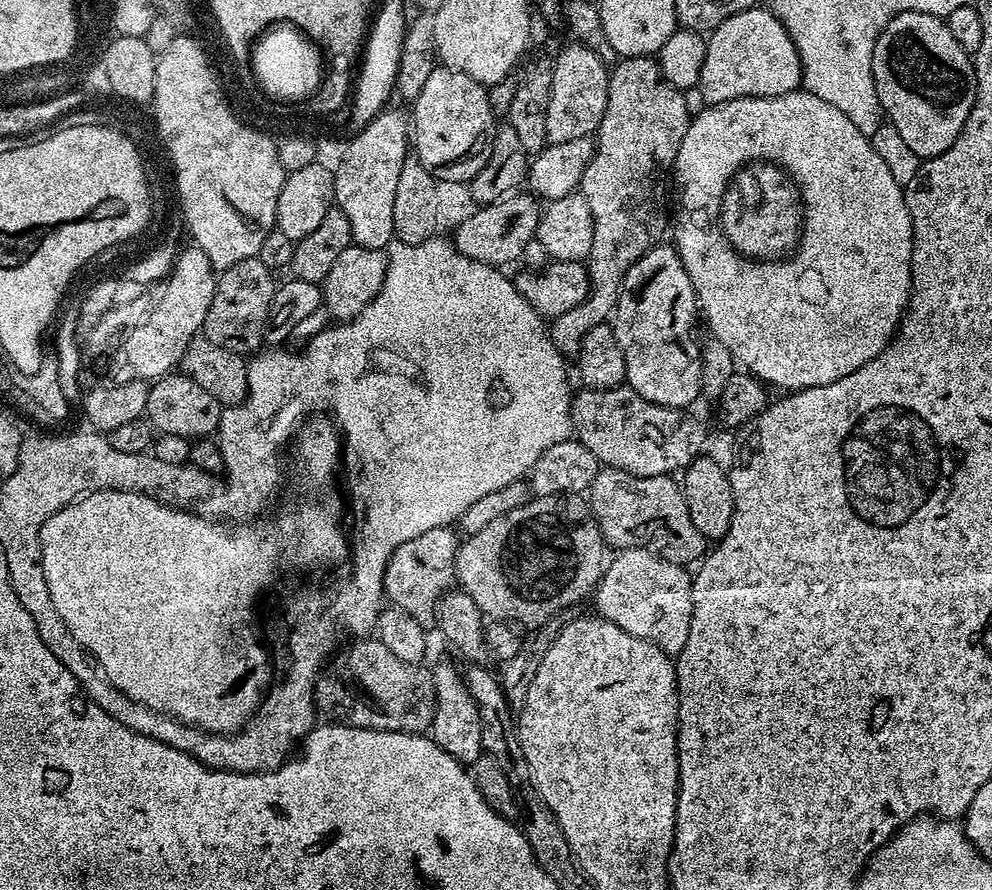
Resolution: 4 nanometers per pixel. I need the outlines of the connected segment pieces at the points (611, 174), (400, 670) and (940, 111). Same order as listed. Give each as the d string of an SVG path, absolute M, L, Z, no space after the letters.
M652 56L623 57L609 71L606 110L602 114L602 122L595 130L594 151L578 189L580 195L586 198L586 206L590 206L590 218L594 226L594 242L590 242L590 254L586 261L588 293L582 302L578 302L578 306L574 306L574 310L555 317L550 324L552 341L560 349L561 356L571 357L574 350L579 350L582 346L582 338L586 338L586 334L590 334L594 326L613 319L622 282L630 266L634 266L634 262L638 262L642 254L657 247L663 241L660 239L663 238L664 231L667 228L669 231L668 180L670 184L670 173L676 162L678 146L682 146L682 138L686 138L689 123L690 115L683 91L666 82L659 63Z
M378 641L377 644L362 644L358 646L350 655L352 664L358 672L358 678L384 704L388 720L392 720L391 725L398 726L398 732L414 733L416 735L425 733L432 725L434 718L435 690L431 678L431 673L421 665L415 665L400 660Z
M898 13L882 30L874 46L872 73L881 113L886 117L887 123L892 124L898 134L902 134L902 139L910 145L914 154L922 158L937 156L954 146L954 138L958 138L974 106L976 65L973 57L960 45L958 38L950 34L947 19L934 14Z

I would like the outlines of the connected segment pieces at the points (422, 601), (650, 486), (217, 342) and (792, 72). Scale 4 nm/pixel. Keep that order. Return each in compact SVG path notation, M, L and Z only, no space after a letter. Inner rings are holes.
M455 527L426 530L410 542L402 542L394 550L384 571L384 595L395 607L401 608L425 630L437 627L436 609L457 583L456 555L462 540Z
M601 467L586 499L609 549L647 548L666 562L692 566L705 555L706 541L690 522L683 487L672 476L631 476L622 470Z
M254 256L223 269L216 277L214 298L204 319L202 335L214 346L226 346L226 350L241 354L255 353L264 344L270 302L278 287L278 280L272 276L275 276L273 269Z
M747 8L726 18L707 37L706 62L702 62L699 87L708 106L751 96L785 96L801 87L800 55L786 26L782 26L775 12L764 8Z

